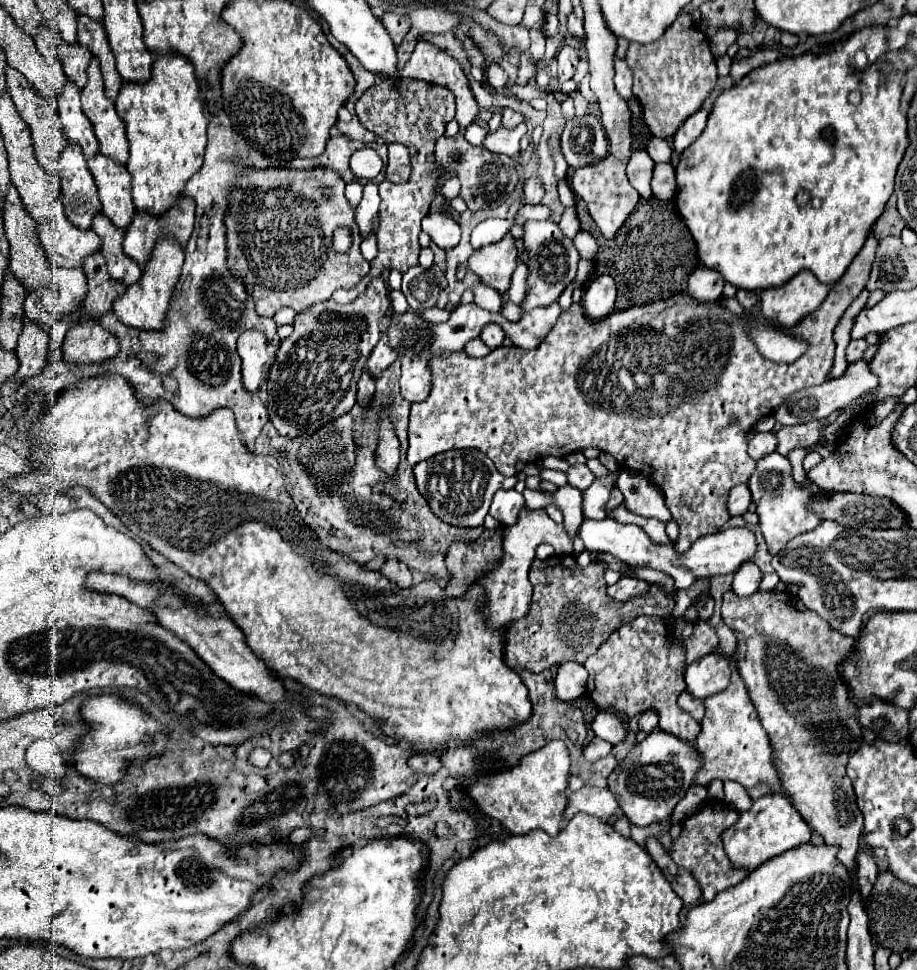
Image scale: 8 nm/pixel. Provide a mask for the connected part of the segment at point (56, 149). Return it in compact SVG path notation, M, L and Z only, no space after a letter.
M6 67L6 91L10 93L20 117L28 123L30 133L32 133L32 143L34 143L34 151L36 151L36 159L38 163L48 171L48 173L56 173L54 171L54 163L60 157L62 149L66 147L66 137L62 135L62 121L60 121L60 108L58 108L58 99L52 103L48 99L42 99L42 95L38 95L34 91L34 87L30 87L30 83L26 81L26 77L18 71L14 71L14 67Z

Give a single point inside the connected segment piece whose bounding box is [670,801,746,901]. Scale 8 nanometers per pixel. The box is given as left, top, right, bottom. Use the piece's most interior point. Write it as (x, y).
(698, 848)

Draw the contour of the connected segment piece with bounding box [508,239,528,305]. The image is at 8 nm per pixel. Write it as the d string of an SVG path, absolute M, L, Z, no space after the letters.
M516 239L516 249L518 249L518 263L516 263L516 269L514 269L514 275L512 275L512 281L510 281L510 289L508 289L508 297L520 305L524 295L526 295L526 277L528 277L528 269L526 265L522 263L522 253L524 253L524 245L522 245L522 239Z

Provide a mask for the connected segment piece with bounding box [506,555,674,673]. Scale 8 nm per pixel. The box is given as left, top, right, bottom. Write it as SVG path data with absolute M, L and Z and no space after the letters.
M572 555L554 557L552 561L534 559L530 569L530 583L534 587L530 613L512 623L506 633L506 665L514 671L526 669L540 673L568 659L584 663L584 659L590 657L610 637L610 633L630 619L642 615L668 619L672 615L674 599L666 597L658 585L652 585L646 597L638 597L628 603L612 601L606 595L604 571L606 565L602 563L590 563L586 569L578 569Z

